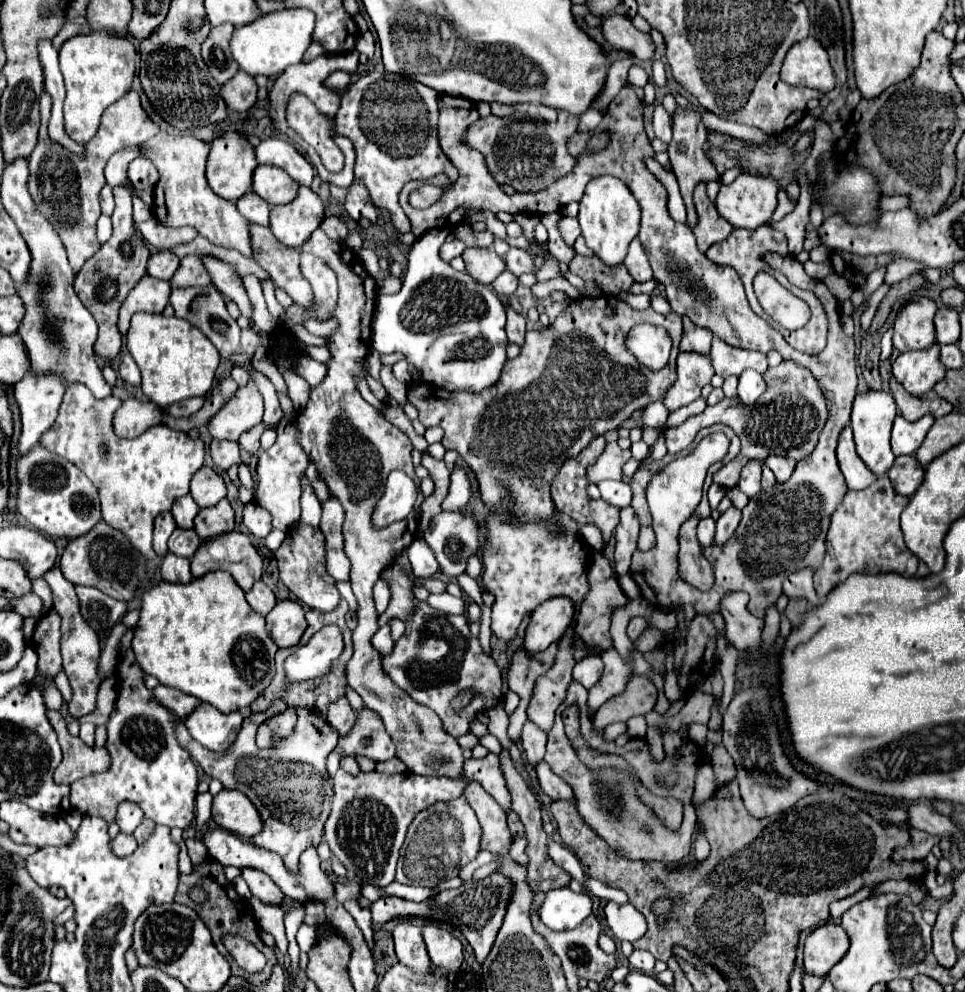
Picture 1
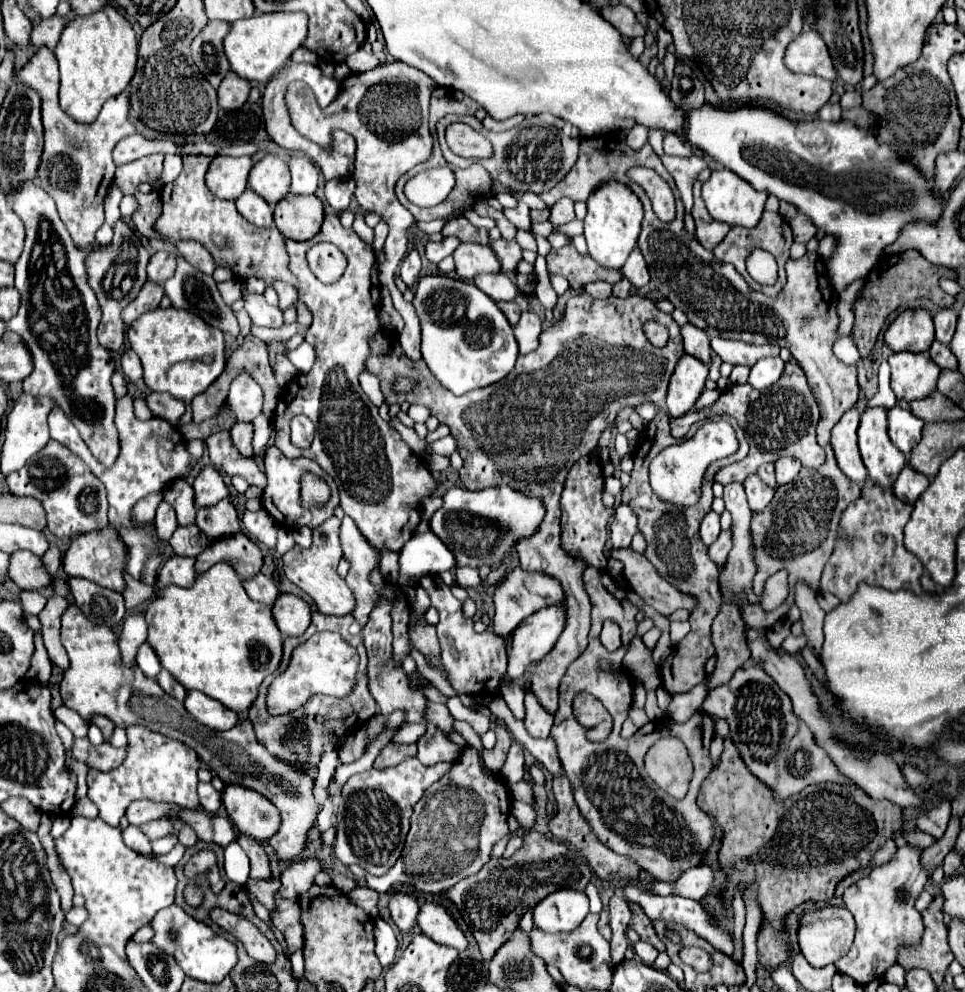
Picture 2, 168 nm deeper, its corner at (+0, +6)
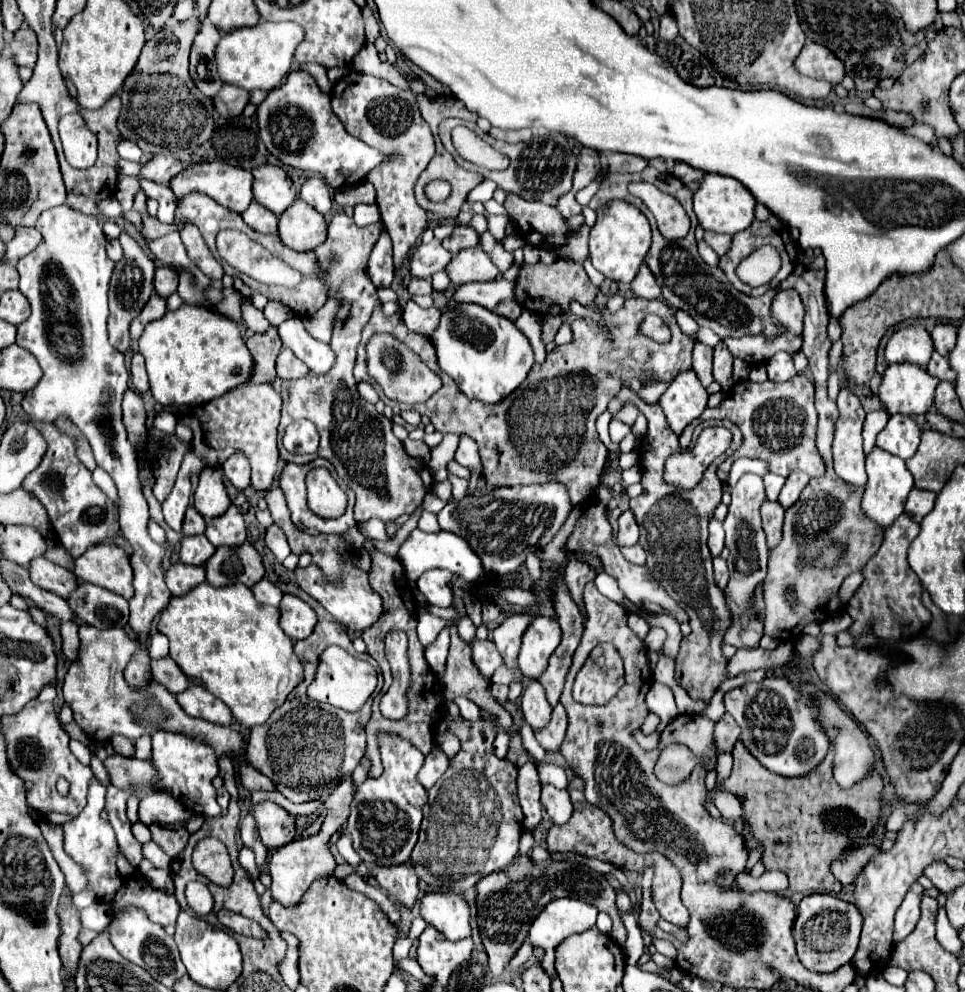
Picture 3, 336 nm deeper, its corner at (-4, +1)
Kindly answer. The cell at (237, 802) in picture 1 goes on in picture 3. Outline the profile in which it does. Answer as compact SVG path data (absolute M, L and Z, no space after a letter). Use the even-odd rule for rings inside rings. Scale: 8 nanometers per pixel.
M265 800L265 802L253 804L251 814L257 822L257 832L261 836L261 842L269 850L277 850L277 848L281 848L281 846L285 846L297 838L295 818L289 816L275 802Z

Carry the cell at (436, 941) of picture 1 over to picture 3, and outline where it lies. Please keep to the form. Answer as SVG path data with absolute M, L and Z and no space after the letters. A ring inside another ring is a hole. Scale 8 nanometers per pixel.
M429 892L421 900L421 918L435 926L445 938L457 942L471 936L469 906L455 892Z

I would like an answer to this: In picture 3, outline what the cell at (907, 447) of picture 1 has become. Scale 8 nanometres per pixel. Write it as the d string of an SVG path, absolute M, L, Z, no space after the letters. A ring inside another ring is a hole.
M893 414L887 426L877 436L877 446L907 460L917 452L917 446L921 442L919 436L921 436L921 428L915 422L915 418Z

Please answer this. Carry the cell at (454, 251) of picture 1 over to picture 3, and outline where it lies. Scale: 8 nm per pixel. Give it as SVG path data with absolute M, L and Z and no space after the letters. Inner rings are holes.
M431 240L429 244L421 244L411 254L411 274L417 278L429 278L435 272L443 270L451 262L453 254L441 246L439 240Z

